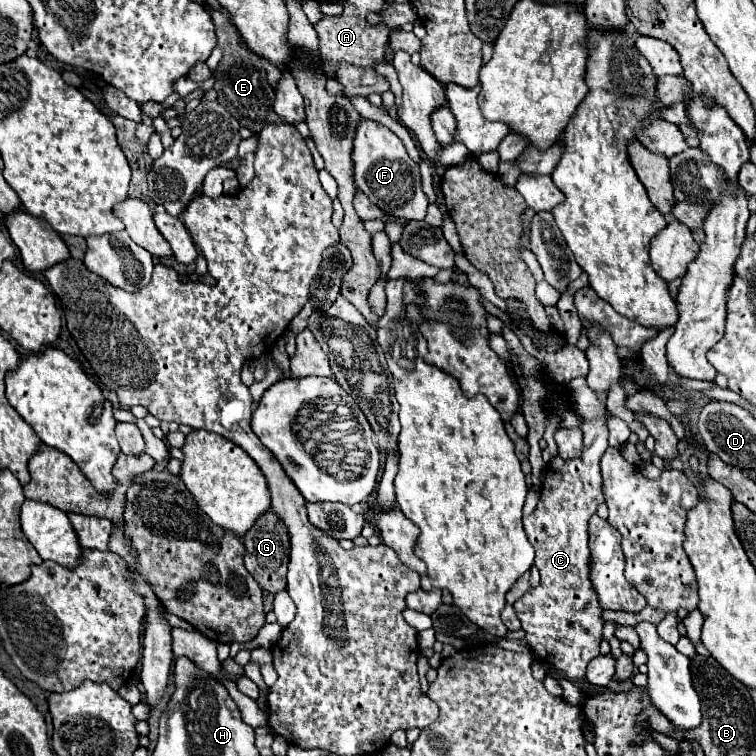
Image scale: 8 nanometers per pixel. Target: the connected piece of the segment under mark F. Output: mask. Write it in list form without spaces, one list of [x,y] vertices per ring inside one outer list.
[[[362,119],[354,137],[352,161],[354,161],[356,187],[362,193],[366,193],[374,205],[404,221],[424,219],[428,201],[420,187],[420,169],[408,157],[402,141],[388,127]]]

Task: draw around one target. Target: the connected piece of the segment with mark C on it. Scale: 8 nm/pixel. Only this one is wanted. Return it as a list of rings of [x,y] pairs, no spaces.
[[[580,417],[580,429],[584,433],[582,455],[560,461],[562,465],[558,465],[558,457],[546,463],[540,501],[536,509],[522,519],[524,531],[536,549],[534,565],[540,571],[540,585],[528,589],[514,603],[532,653],[542,663],[566,673],[570,679],[584,679],[586,665],[598,657],[604,627],[604,621],[600,619],[602,609],[588,577],[588,519],[604,501],[600,491],[600,457],[608,447],[606,417]]]

